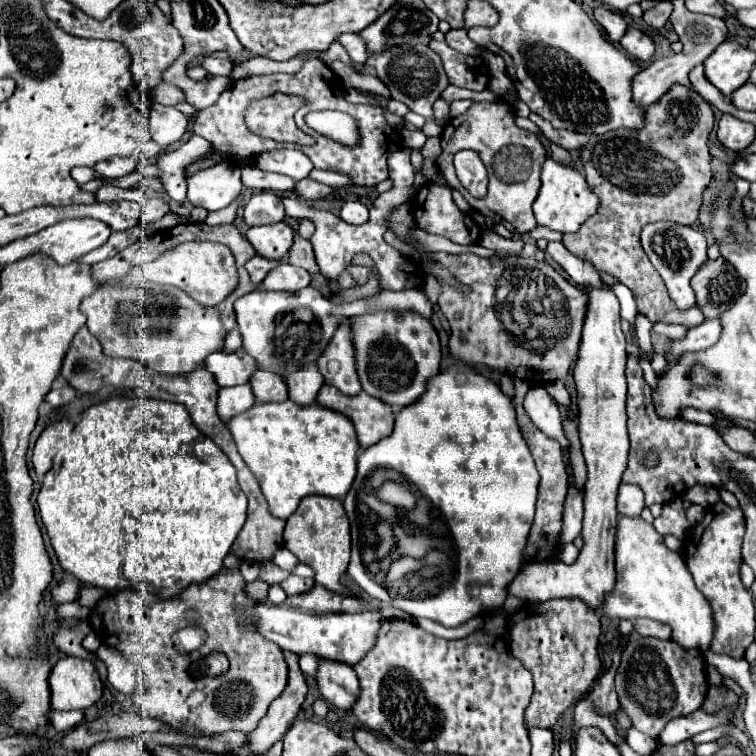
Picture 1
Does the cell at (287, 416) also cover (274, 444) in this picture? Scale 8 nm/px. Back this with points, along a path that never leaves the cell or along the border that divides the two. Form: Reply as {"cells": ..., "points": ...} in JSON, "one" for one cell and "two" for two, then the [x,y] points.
{"cells":"one","points":[[277,435]]}

